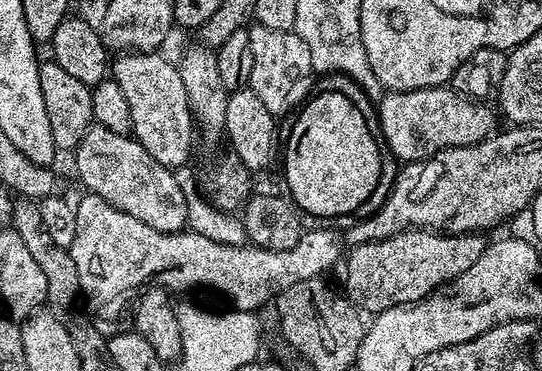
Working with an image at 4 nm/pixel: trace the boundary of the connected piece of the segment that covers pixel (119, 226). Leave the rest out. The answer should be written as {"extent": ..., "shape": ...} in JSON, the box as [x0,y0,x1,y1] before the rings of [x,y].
{"extent":[69,192,343,323],"shape":[[[88,192],[82,193],[81,199],[76,199],[75,205],[75,240],[69,245],[71,260],[75,260],[75,268],[79,271],[79,284],[87,310],[98,323],[113,322],[125,309],[136,303],[139,295],[152,284],[170,292],[176,290],[197,290],[206,286],[226,298],[228,305],[235,310],[260,311],[260,306],[272,303],[287,288],[295,284],[303,284],[303,280],[320,278],[328,275],[333,265],[340,263],[343,258],[341,246],[343,238],[333,230],[309,230],[302,233],[299,244],[295,248],[287,248],[283,252],[275,252],[267,248],[259,248],[252,244],[232,246],[211,240],[202,234],[194,234],[186,228],[175,234],[161,232],[159,228],[151,228],[151,224],[143,224],[143,220],[135,220],[135,216],[127,216],[127,212],[119,212],[107,200]]]}

